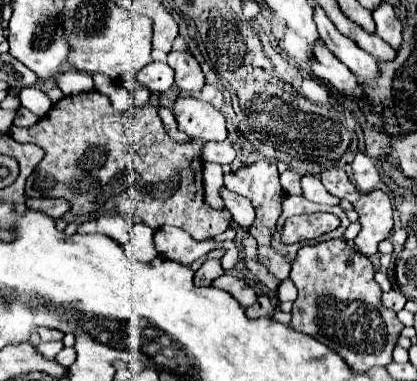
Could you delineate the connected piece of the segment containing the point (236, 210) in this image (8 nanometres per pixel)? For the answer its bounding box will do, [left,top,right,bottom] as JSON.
[221,187,255,231]

